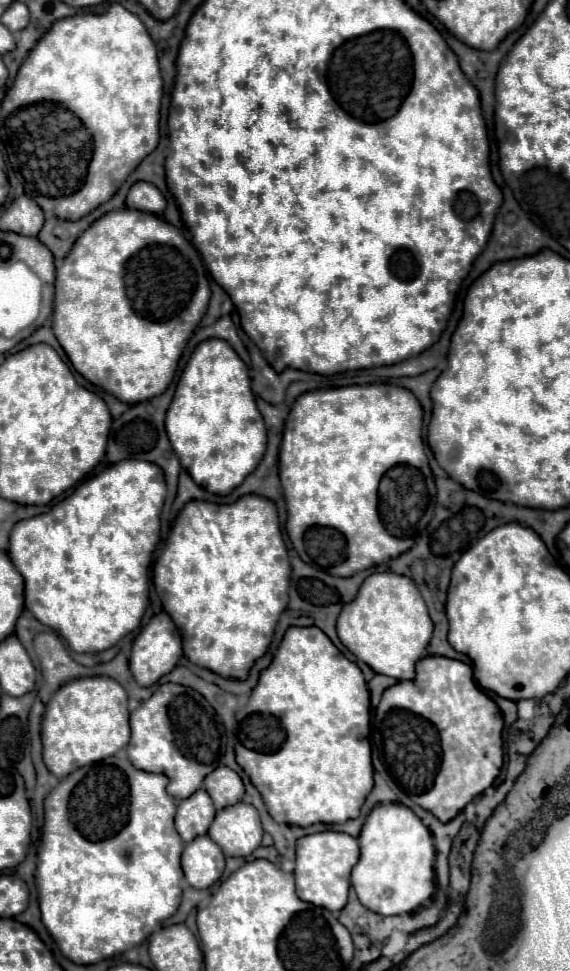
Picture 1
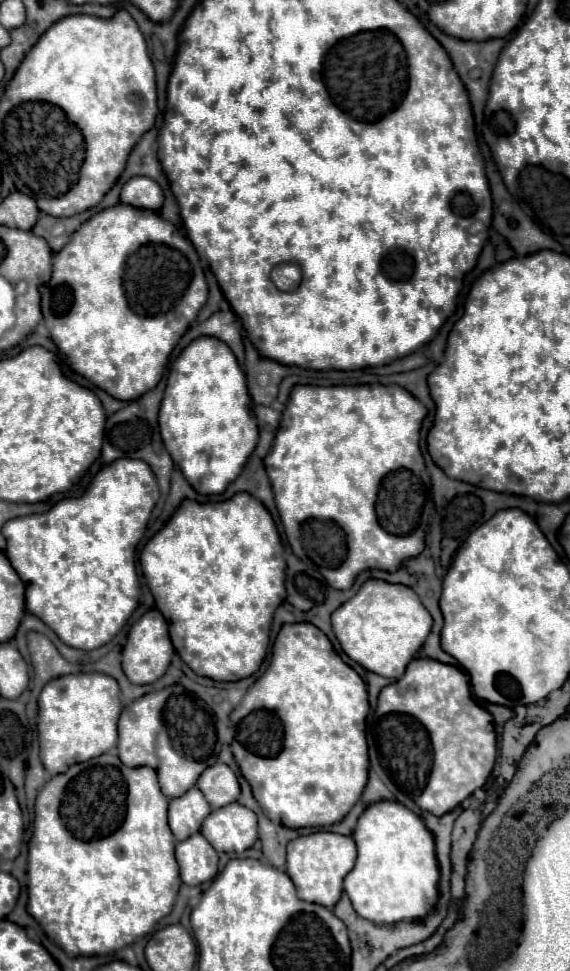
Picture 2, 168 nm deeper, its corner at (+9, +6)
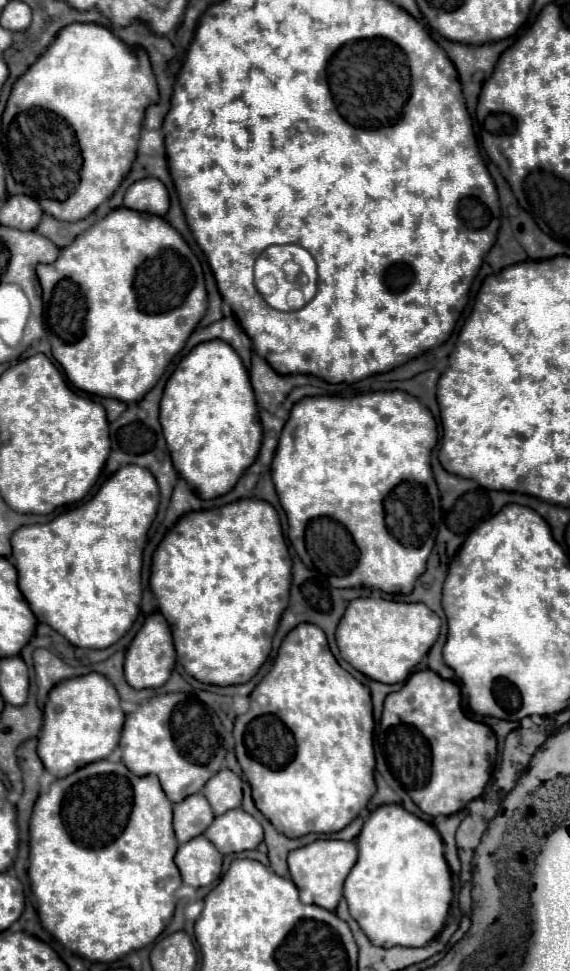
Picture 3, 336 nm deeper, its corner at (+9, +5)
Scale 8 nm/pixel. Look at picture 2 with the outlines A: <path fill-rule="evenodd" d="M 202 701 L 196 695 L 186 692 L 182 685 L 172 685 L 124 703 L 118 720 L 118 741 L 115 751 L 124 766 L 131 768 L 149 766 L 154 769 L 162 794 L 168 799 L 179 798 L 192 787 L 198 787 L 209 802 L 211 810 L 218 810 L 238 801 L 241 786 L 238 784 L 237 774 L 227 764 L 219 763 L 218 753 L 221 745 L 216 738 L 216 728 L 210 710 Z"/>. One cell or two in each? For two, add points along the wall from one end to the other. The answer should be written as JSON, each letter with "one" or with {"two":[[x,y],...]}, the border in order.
{"A":{"two":[[218,763],[210,765],[199,776],[196,781],[197,786]]}}

